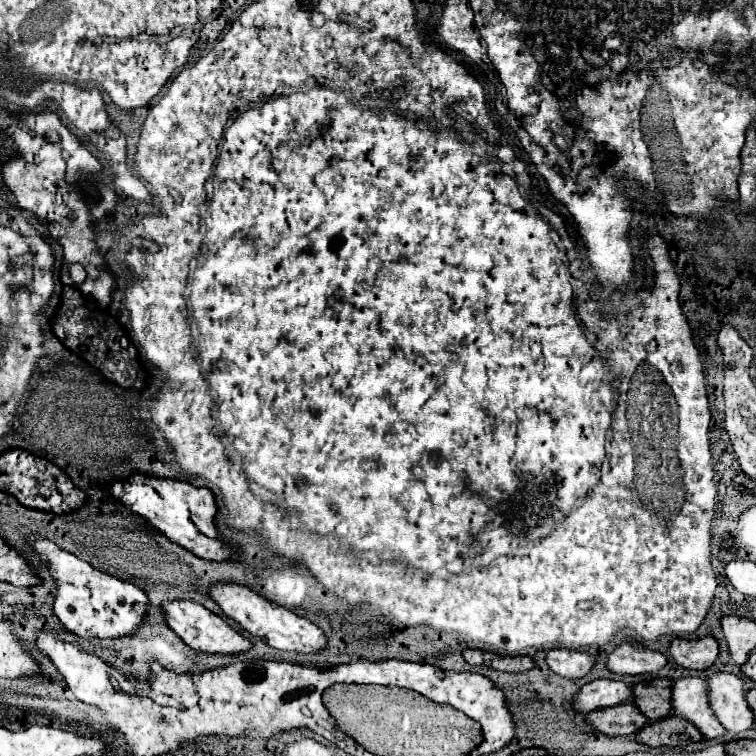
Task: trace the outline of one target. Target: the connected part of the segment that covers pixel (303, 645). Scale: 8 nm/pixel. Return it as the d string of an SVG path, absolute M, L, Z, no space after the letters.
M214 583L212 587L208 587L208 595L222 607L226 617L234 621L242 621L242 629L246 629L248 633L260 639L266 639L270 647L276 647L280 651L296 651L296 653L312 653L326 647L324 633L314 623L310 623L306 617L292 613L290 609L280 607L278 603L272 603L264 595L252 591L250 587L238 583Z

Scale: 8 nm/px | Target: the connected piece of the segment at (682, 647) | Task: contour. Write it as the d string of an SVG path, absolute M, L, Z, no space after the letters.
M714 637L700 639L674 639L670 643L670 657L684 669L708 669L718 655L718 643Z

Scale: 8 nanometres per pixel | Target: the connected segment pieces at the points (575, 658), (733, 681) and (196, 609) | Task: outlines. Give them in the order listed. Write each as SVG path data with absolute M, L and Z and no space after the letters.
M550 649L546 653L546 663L556 675L562 675L568 679L578 679L590 671L590 667L594 665L594 659L586 651Z
M716 671L706 679L710 707L728 733L742 733L752 727L754 715L744 697L744 681L732 673Z
M180 599L180 601L164 601L162 603L162 613L164 619L168 623L168 627L190 647L204 651L204 653L238 653L238 651L246 651L252 647L252 643L242 637L240 633L236 633L222 617L218 617L216 613L212 613L210 609L206 609L204 605L196 603L196 601L188 601L188 599Z

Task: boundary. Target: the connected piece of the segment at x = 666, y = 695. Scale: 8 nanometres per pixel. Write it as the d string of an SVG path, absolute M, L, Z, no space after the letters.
M670 679L640 681L632 685L632 703L646 715L650 721L664 719L672 713L670 707Z

